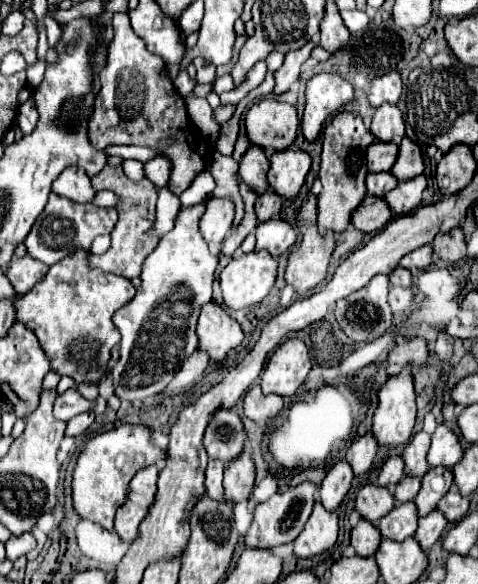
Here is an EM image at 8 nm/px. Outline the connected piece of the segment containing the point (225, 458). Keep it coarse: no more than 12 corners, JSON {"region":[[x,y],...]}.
{"region":[[218,410],[204,434],[210,458],[236,460],[248,442],[236,410]]}

